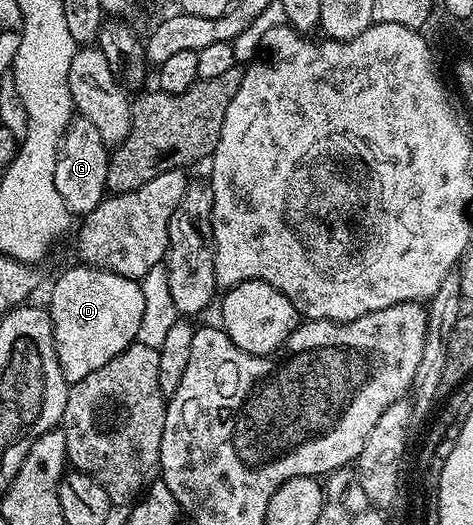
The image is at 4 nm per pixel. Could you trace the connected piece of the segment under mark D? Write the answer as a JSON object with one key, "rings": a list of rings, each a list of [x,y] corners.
{"rings":[[[76,267],[54,282],[47,301],[59,366],[70,386],[127,350],[136,341],[139,322],[143,322],[143,290],[138,281],[111,270]]]}

